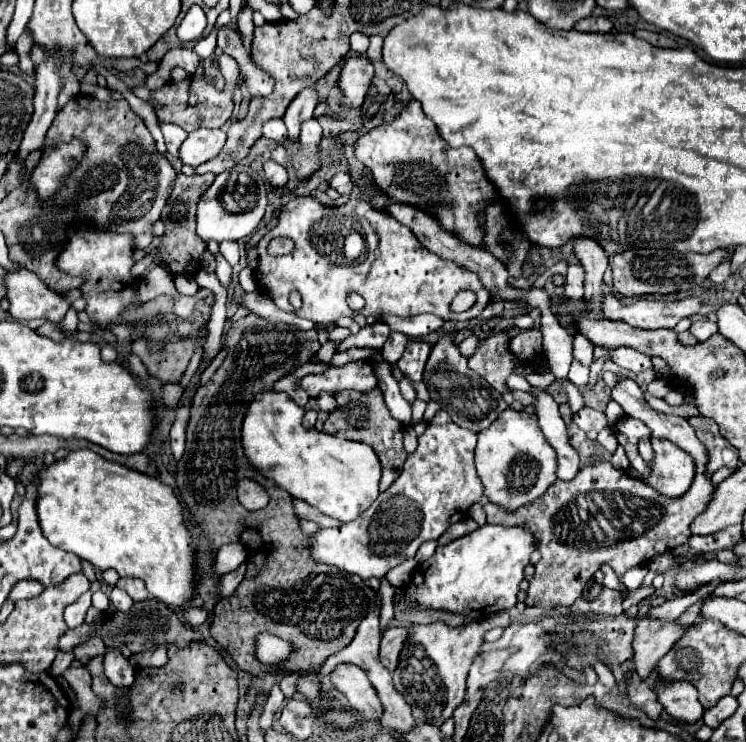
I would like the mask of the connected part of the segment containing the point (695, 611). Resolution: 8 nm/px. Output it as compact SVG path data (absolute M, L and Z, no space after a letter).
M698 600L696 604L692 604L692 606L690 606L690 608L688 608L688 610L686 610L686 612L684 612L684 614L682 614L678 620L676 620L676 622L678 622L678 624L682 624L684 628L692 626L692 624L698 620L698 616L700 616L700 608L702 608L702 602L704 602L704 600Z

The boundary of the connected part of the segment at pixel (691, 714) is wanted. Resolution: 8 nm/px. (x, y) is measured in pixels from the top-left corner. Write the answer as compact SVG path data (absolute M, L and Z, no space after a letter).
M652 672L652 678L660 704L674 720L696 724L704 716L704 708L698 702L698 690L690 682L678 682L668 686L664 682L658 682L656 672Z

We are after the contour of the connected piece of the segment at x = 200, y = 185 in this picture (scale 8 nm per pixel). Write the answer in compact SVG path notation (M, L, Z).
M178 174L174 190L162 210L160 220L164 222L166 232L160 240L160 252L156 254L154 264L168 270L172 276L196 276L196 272L200 270L200 260L202 254L206 252L206 242L196 234L196 202L212 186L214 178L216 178L214 174L204 174L204 176Z

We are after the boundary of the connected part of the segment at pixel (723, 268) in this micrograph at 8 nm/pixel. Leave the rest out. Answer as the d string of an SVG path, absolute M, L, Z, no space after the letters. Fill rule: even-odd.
M722 262L708 278L710 278L710 282L714 282L714 284L722 284L722 282L728 280L728 276L730 276L730 262Z

